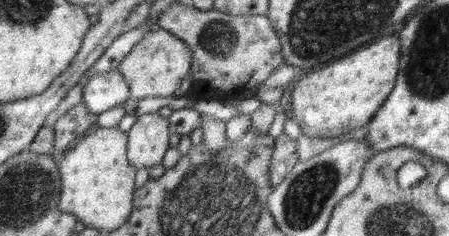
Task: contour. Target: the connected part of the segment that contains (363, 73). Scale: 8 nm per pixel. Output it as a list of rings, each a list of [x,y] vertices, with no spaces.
[[[385,36],[377,40],[375,44],[369,44],[353,56],[345,56],[333,64],[327,64],[315,72],[311,72],[307,78],[300,75],[292,84],[293,93],[291,106],[293,107],[293,120],[301,127],[302,134],[307,137],[319,139],[341,139],[356,128],[367,125],[373,116],[379,111],[385,99],[390,95],[396,83],[399,64],[399,36]]]

